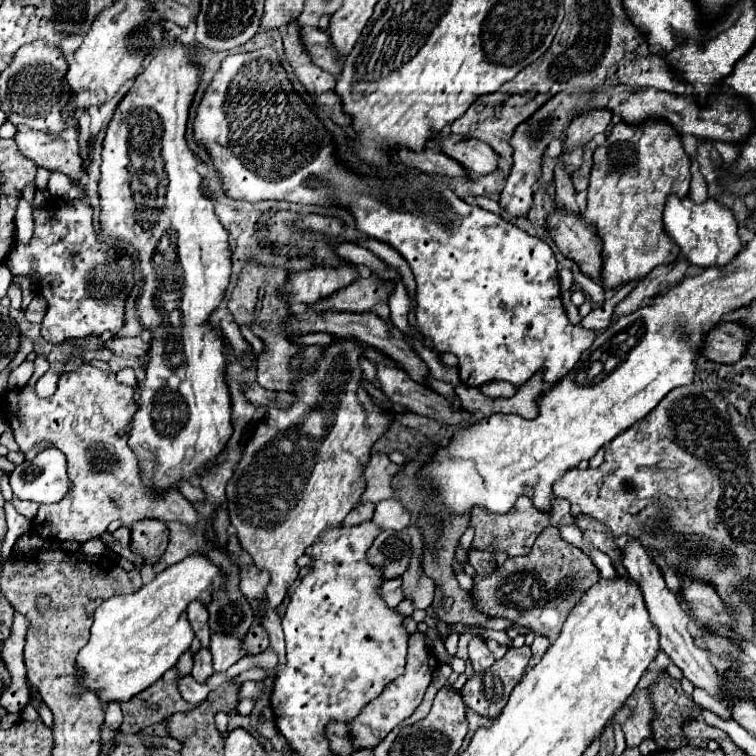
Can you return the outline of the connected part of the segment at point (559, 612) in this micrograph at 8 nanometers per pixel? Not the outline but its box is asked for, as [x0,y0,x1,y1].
[471,527,599,641]

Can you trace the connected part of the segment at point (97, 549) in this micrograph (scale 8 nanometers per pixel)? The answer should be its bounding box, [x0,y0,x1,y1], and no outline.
[79,539,107,555]

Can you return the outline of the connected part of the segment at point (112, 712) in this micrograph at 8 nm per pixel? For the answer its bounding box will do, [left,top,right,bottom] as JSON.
[101,703,123,743]

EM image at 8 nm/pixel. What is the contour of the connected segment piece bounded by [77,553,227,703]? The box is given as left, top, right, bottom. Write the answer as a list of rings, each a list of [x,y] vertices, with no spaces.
[[[193,553],[161,571],[137,593],[117,595],[101,603],[95,611],[89,643],[77,655],[77,667],[83,669],[81,683],[99,693],[103,703],[121,703],[151,687],[179,661],[195,639],[185,613],[187,605],[201,601],[203,607],[207,607],[215,589],[223,587],[223,579],[227,579],[227,575],[223,575],[219,567],[205,555]]]

